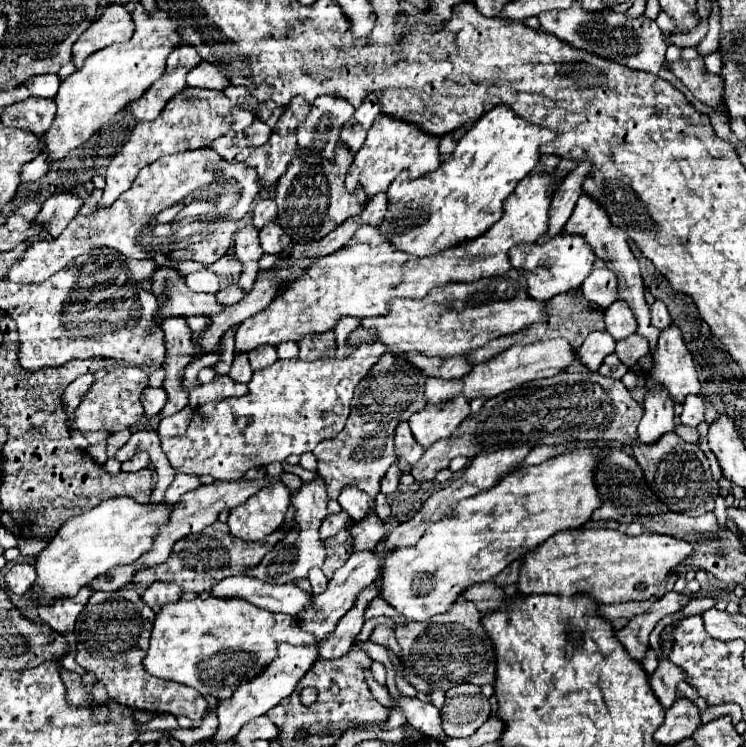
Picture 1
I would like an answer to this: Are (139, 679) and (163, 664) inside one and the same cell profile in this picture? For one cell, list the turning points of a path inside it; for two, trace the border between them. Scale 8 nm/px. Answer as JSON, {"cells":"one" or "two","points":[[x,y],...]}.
{"cells":"two","points":[[151,632],[148,652],[143,660],[146,671],[154,677],[159,677],[161,680],[176,681],[177,684],[193,687],[210,700]]}

